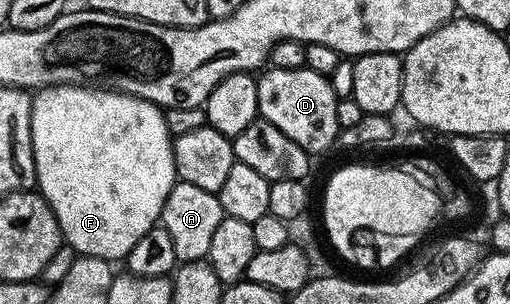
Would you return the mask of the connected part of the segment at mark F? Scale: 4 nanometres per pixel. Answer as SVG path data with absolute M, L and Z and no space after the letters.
M48 86L33 95L30 107L30 143L34 149L34 172L36 186L58 221L62 230L65 245L71 246L79 256L88 258L105 258L114 264L116 260L125 259L128 252L136 245L136 240L144 236L154 226L159 225L164 200L168 200L168 192L172 192L176 181L174 168L174 143L166 127L166 115L153 102L146 102L136 98L133 94L124 94L116 90L105 88L91 88L89 86Z

